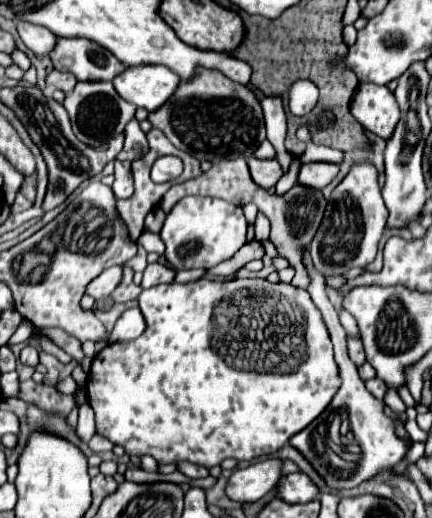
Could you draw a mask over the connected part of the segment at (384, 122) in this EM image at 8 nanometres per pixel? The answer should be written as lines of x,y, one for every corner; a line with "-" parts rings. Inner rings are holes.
360,84
352,98
352,116
376,136
388,140
398,124
400,110
394,94
386,86

